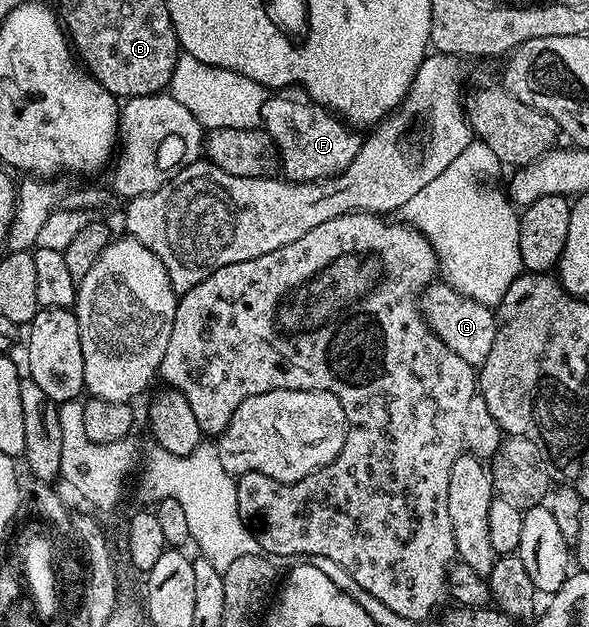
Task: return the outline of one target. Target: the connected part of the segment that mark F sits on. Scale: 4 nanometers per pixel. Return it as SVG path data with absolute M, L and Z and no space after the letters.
M285 93L274 95L277 95L274 99L266 98L261 110L263 130L272 137L281 154L283 175L288 182L315 183L318 179L330 179L355 161L363 139L344 119L304 98L288 99Z

